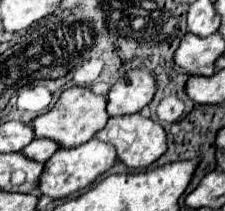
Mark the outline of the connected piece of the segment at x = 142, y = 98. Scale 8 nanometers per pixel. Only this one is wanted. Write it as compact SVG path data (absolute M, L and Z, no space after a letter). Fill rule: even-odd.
M133 69L125 77L131 77L131 81L119 79L107 95L107 113L111 117L137 113L155 95L155 79L147 69Z

